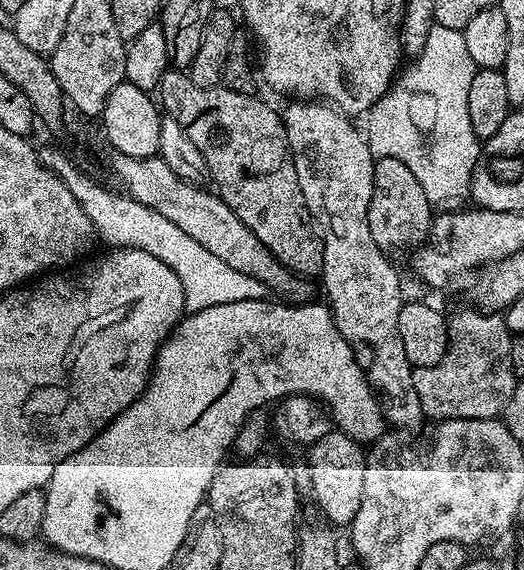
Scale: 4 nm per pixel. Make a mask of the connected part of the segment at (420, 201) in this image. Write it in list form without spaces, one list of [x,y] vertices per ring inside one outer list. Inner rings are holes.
[[[378,158],[373,163],[373,191],[369,201],[369,227],[371,240],[381,250],[394,252],[404,246],[417,248],[428,239],[429,227],[433,225],[434,207],[429,205],[427,195],[419,180],[411,173],[411,168],[403,160]]]

